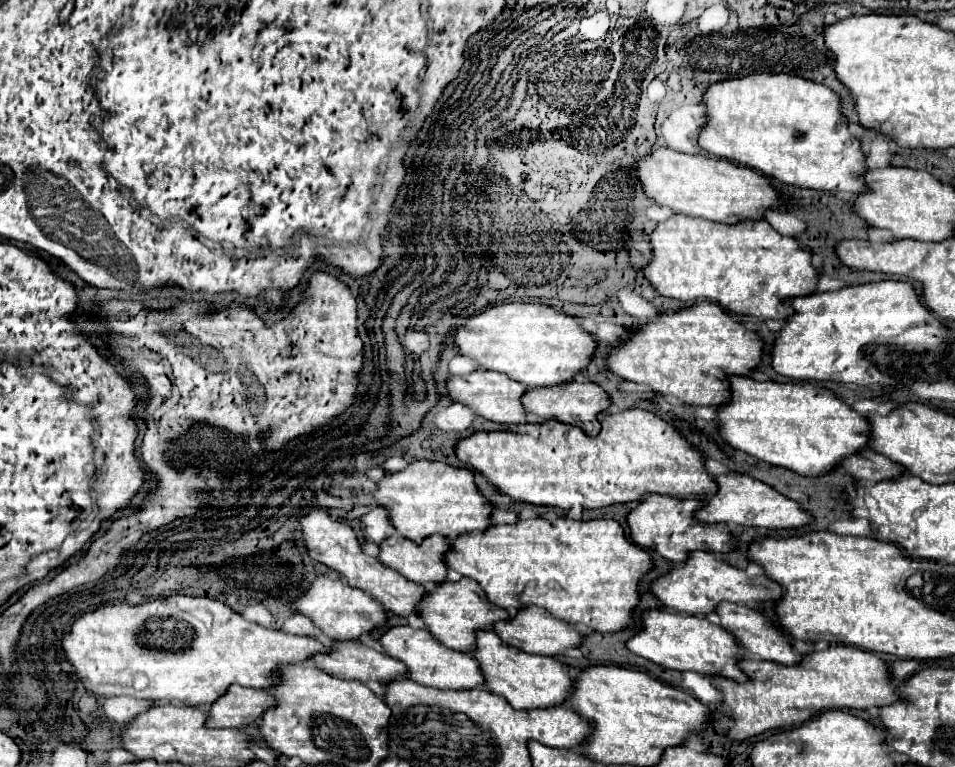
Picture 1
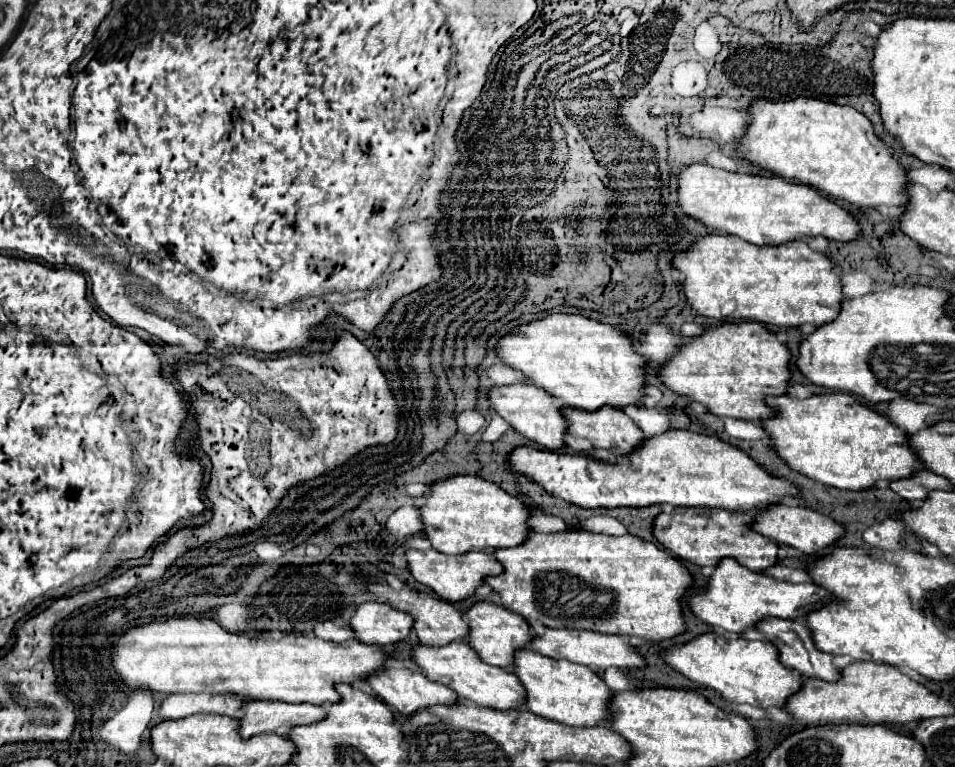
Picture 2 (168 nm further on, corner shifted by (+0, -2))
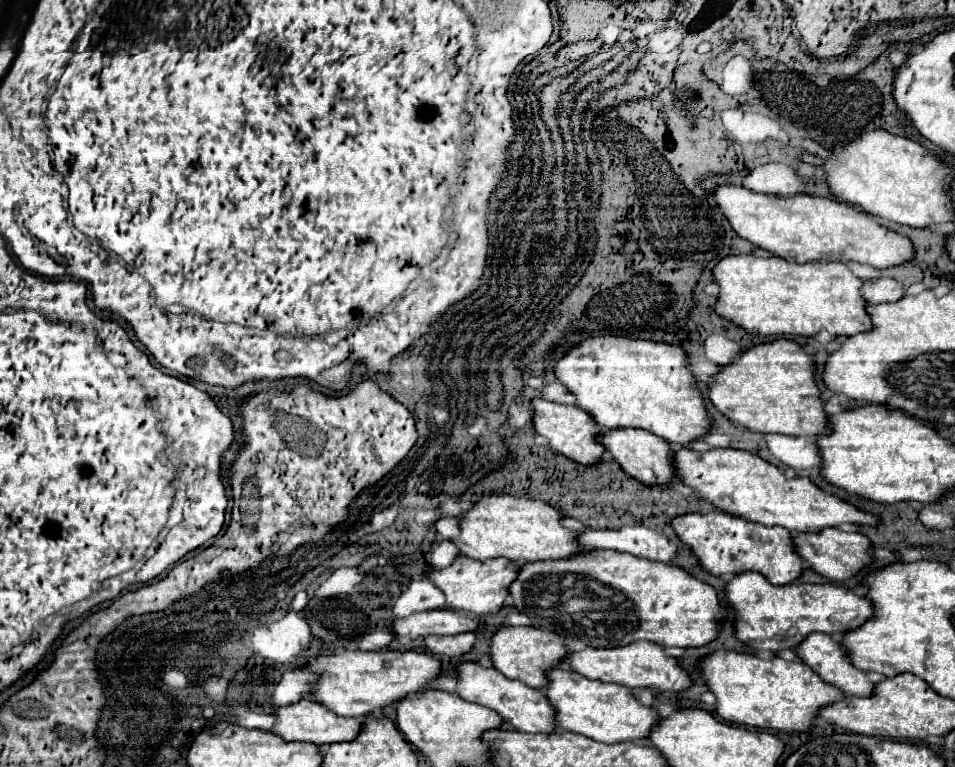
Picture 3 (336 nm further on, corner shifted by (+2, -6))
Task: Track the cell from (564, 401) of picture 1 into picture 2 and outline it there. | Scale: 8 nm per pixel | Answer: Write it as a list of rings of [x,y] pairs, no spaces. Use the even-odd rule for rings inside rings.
[[[602,407],[596,413],[588,413],[588,411],[580,411],[580,409],[566,409],[564,413],[566,413],[564,417],[568,419],[568,425],[570,425],[570,429],[568,429],[570,435],[584,437],[594,445],[594,449],[608,451],[616,457],[628,457],[644,441],[642,429],[624,411],[620,411],[616,407]]]

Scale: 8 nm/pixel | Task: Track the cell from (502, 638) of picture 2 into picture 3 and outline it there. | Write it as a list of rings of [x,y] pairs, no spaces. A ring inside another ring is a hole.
[[[502,625],[490,643],[490,659],[494,669],[498,669],[504,677],[522,681],[528,687],[544,687],[546,677],[544,671],[558,665],[560,659],[566,655],[568,647],[562,643],[558,633],[552,633],[542,627],[514,627]]]

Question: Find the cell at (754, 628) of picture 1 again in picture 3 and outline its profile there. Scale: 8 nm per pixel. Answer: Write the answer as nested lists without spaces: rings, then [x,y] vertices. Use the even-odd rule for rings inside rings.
[[[810,633],[800,645],[796,645],[796,653],[824,683],[836,685],[844,695],[872,695],[874,683],[850,663],[840,641],[832,635]]]

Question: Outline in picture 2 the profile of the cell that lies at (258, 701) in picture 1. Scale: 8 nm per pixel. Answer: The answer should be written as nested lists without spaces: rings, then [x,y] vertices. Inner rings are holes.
[[[248,701],[244,705],[244,719],[240,719],[240,731],[244,737],[274,733],[292,729],[294,725],[310,725],[322,721],[326,709],[308,703],[286,701]]]

